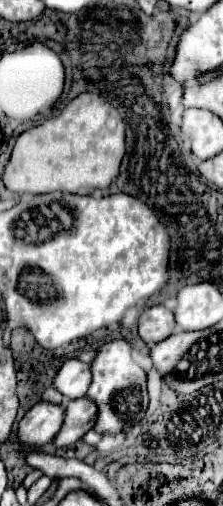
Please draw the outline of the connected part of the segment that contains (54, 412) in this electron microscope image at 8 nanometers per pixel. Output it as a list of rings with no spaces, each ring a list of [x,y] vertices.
[[[38,401],[20,421],[18,435],[22,443],[36,447],[52,441],[64,423],[64,405]]]

